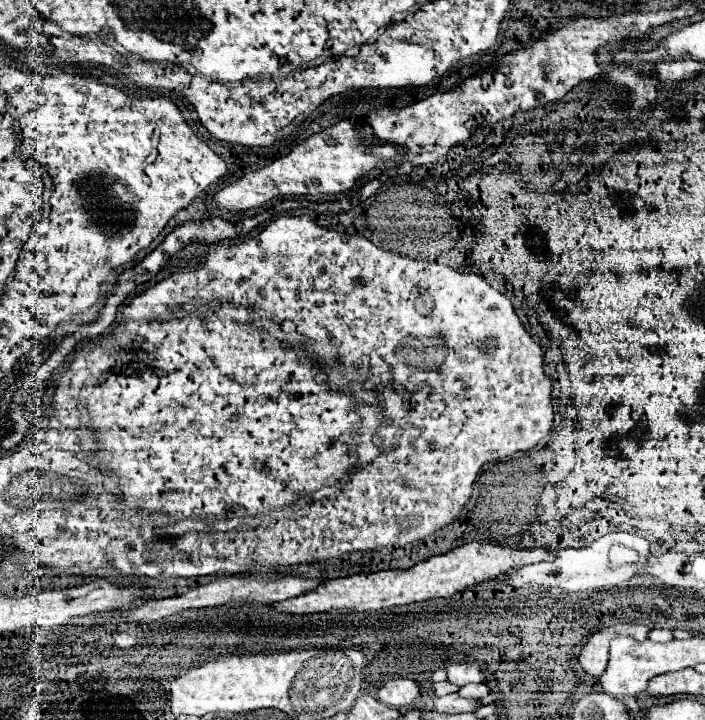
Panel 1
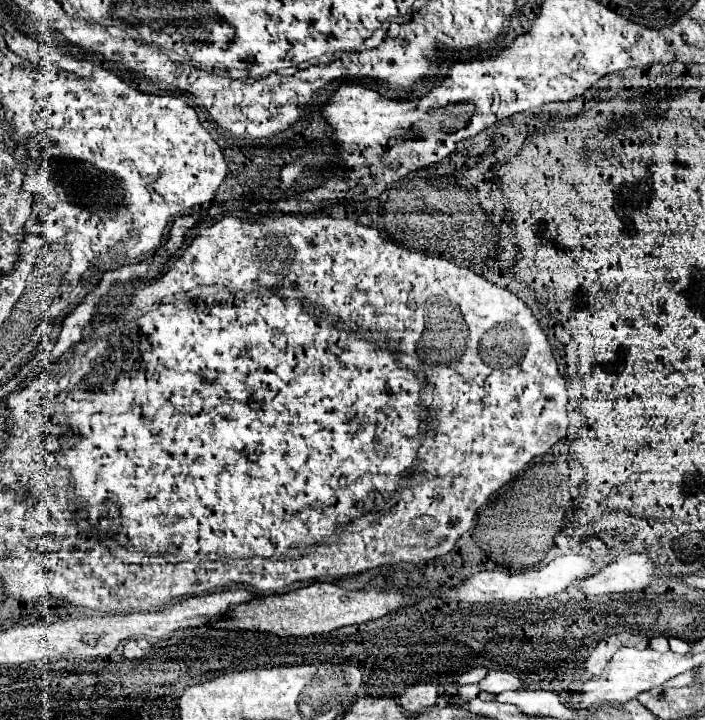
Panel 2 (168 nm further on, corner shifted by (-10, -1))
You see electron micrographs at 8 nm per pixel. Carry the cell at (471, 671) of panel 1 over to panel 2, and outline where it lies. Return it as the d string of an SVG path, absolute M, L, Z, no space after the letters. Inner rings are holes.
M487 670L487 676L477 686L479 686L479 690L493 692L493 694L499 694L499 692L505 692L505 690L521 690L523 688L519 678L515 678L509 672L503 672L503 670Z

